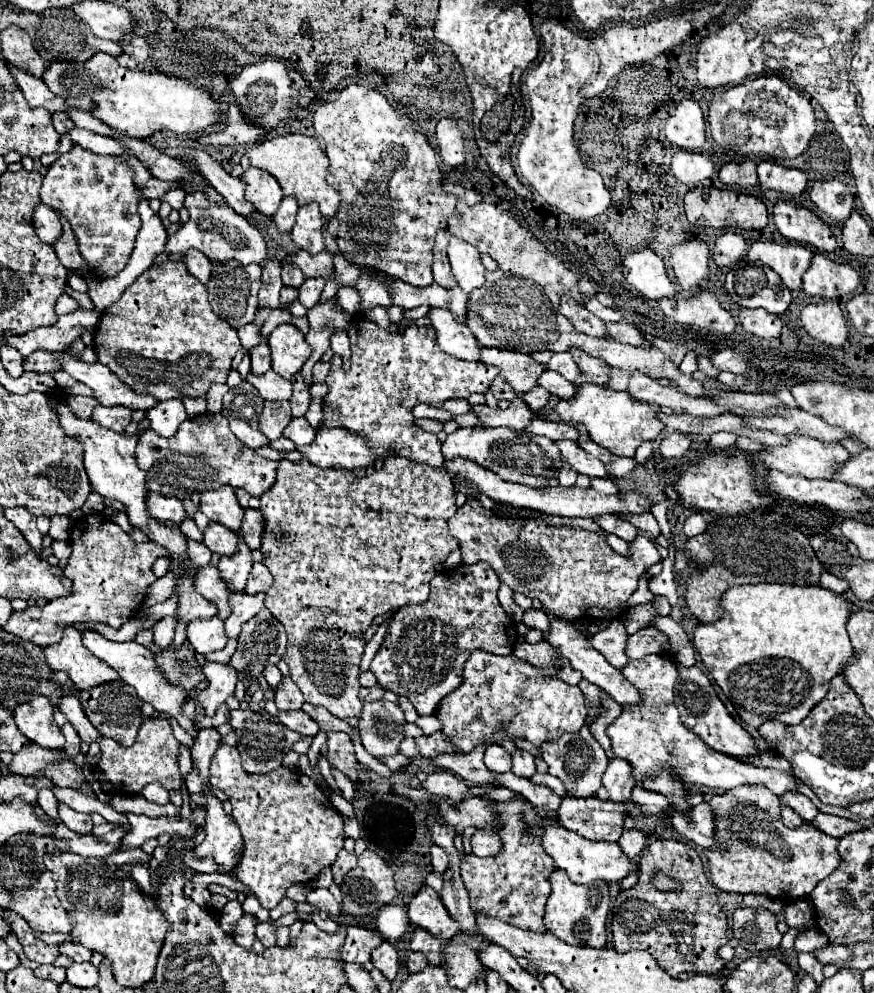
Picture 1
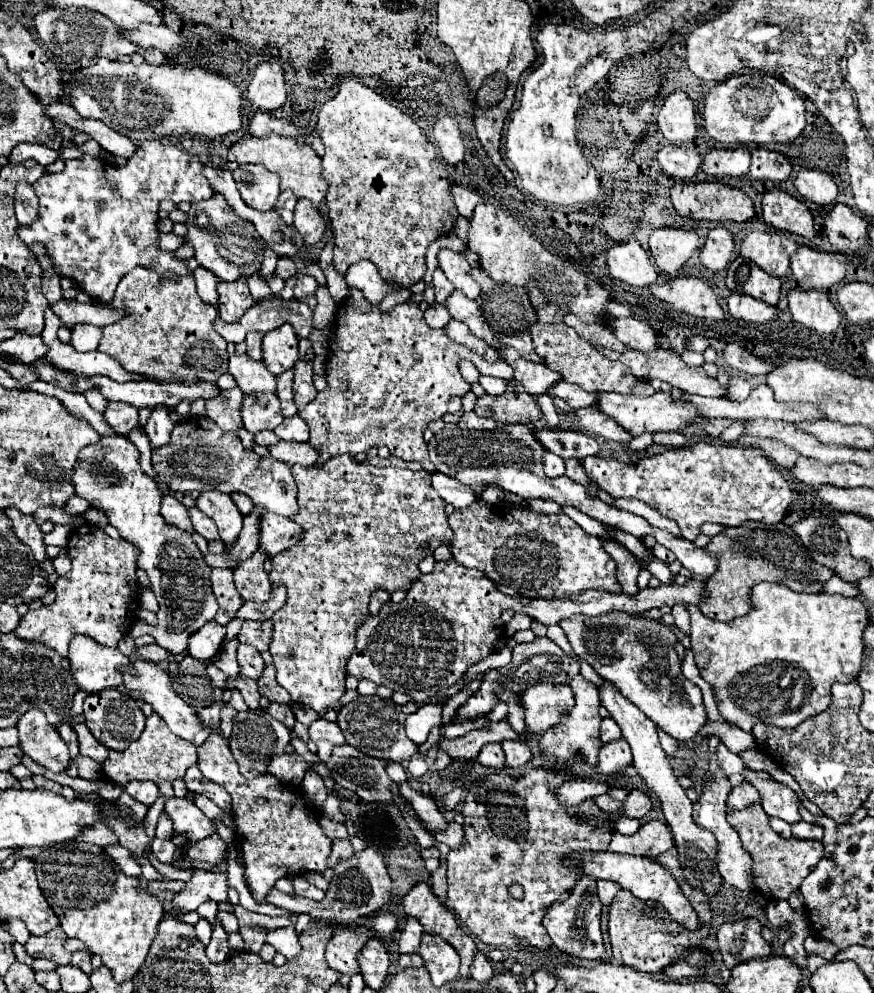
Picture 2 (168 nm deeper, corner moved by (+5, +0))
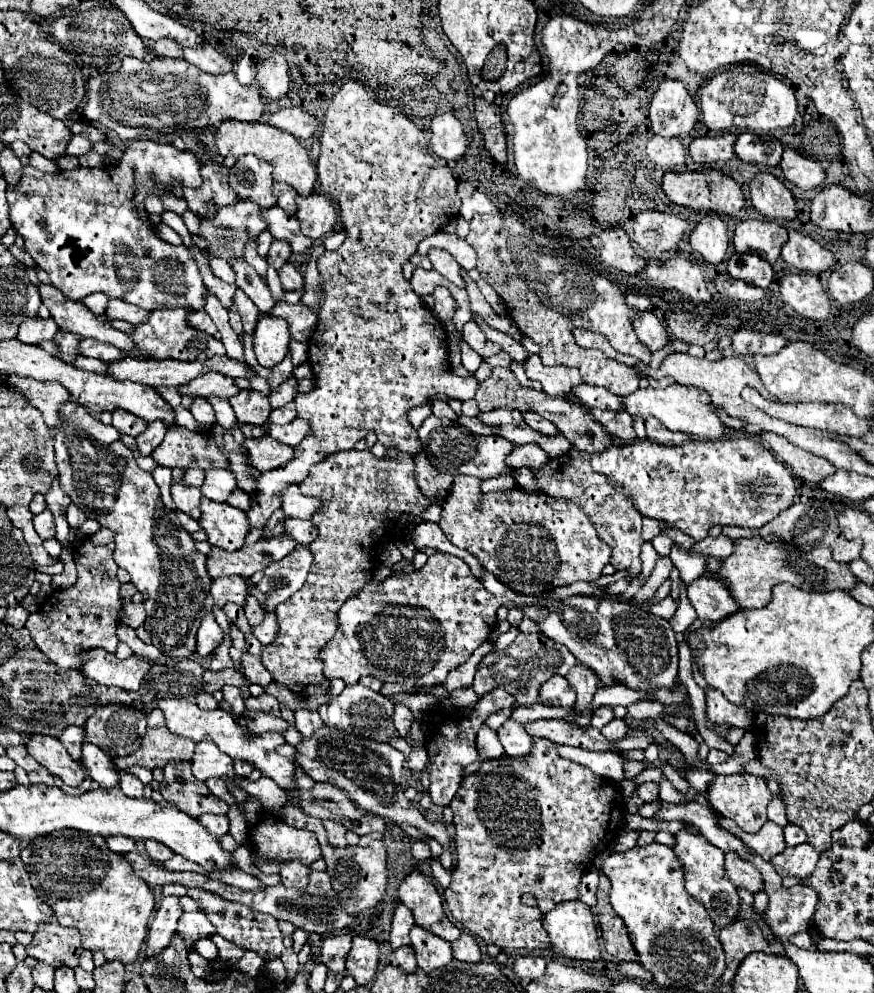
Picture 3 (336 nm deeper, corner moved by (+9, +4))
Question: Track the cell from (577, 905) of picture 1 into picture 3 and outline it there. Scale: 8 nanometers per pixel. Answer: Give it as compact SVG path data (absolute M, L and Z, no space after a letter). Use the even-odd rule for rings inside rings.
M582 901L558 903L544 915L544 929L556 955L582 961L598 961L600 945L594 915Z

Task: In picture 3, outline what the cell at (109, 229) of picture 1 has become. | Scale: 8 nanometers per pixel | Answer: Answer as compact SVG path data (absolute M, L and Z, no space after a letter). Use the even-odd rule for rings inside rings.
M140 139L140 141L132 141L129 147L123 152L120 163L118 163L118 165L112 165L112 167L98 167L98 169L92 169L92 167L78 167L76 171L70 171L70 173L56 173L56 175L42 173L42 171L38 171L38 169L34 169L34 167L22 167L22 179L20 179L18 187L10 187L10 185L8 185L6 195L8 195L8 205L10 205L10 221L12 221L12 227L14 227L16 231L22 233L22 237L24 237L24 249L26 249L26 251L32 255L32 259L48 273L50 283L52 283L58 291L62 291L66 297L70 297L70 299L74 299L74 301L82 301L86 295L98 291L98 293L104 293L104 295L108 295L108 297L112 297L112 299L124 299L124 301L132 303L132 305L138 305L138 307L148 309L148 311L154 311L154 309L158 309L158 307L170 307L170 309L174 309L174 307L190 307L192 311L200 311L200 309L204 309L204 305L206 305L206 285L204 285L204 281L202 281L202 275L200 275L200 271L198 271L196 261L192 259L190 251L188 251L184 245L170 245L170 243L158 239L158 235L156 235L156 231L154 231L154 227L152 227L152 223L150 223L150 217L148 217L148 213L146 213L146 209L144 209L146 197L156 195L158 189L170 191L174 183L178 183L178 185L182 185L182 187L198 187L198 185L202 183L202 177L200 177L200 161L196 159L196 155L190 153L190 151L178 151L178 149L174 149L170 144L142 141L142 139Z

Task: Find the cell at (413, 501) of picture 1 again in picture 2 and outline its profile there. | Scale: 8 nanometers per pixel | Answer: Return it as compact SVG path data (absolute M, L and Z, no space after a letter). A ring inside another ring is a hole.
M342 455L342 457L334 457L334 459L328 459L326 463L322 463L320 467L302 467L302 465L294 465L290 467L292 469L292 475L294 475L294 481L298 485L298 513L292 515L290 519L294 523L298 523L302 527L302 539L300 543L296 543L294 547L288 547L286 551L280 551L278 555L272 557L272 569L270 569L270 581L272 585L284 585L286 591L288 591L288 599L286 603L272 615L272 623L274 623L274 633L272 633L272 643L270 643L270 653L272 653L272 659L274 659L274 667L278 671L278 683L292 695L292 701L294 703L302 703L302 705L308 705L312 707L314 711L322 713L322 711L328 711L328 709L334 709L334 711L340 711L342 709L342 695L346 693L346 663L350 659L350 655L354 653L354 647L356 647L356 631L358 631L358 625L362 625L362 619L368 617L368 603L370 603L370 597L378 591L378 589L384 589L388 593L394 593L398 589L404 589L408 591L410 589L410 583L414 583L414 579L418 579L420 575L420 569L418 569L418 563L424 559L424 557L430 557L434 555L434 549L440 547L440 545L452 545L454 541L454 531L450 529L448 525L448 517L444 513L444 499L434 491L432 487L432 475L424 469L418 469L418 471L412 471L412 469L402 469L402 467L394 467L394 465L386 465L382 467L380 463L372 463L372 461L366 461L366 463L356 463L356 459L352 455Z

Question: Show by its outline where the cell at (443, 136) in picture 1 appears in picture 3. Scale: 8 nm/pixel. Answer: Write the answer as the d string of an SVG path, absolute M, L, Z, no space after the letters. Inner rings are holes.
M436 115L430 125L430 135L430 147L434 155L442 159L458 159L466 153L466 135L454 115Z

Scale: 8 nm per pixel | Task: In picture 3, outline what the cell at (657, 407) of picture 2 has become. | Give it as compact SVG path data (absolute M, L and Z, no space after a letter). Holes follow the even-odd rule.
M678 383L668 385L666 389L658 387L646 387L638 389L632 395L624 397L624 409L636 419L648 419L656 417L660 423L664 423L670 431L682 431L688 435L698 435L700 439L718 439L724 435L724 423L718 419L714 405L710 403L710 397L702 389L694 387L682 387Z

